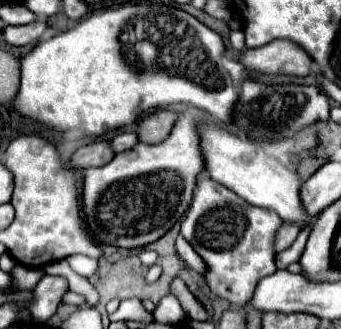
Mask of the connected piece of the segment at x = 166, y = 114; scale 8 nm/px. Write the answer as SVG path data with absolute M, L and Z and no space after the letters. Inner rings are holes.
M160 109L160 111L150 113L148 117L144 117L140 121L140 125L136 129L140 141L142 143L160 143L160 141L164 141L170 135L170 131L176 123L176 117L178 117L178 113L168 111L168 109Z

